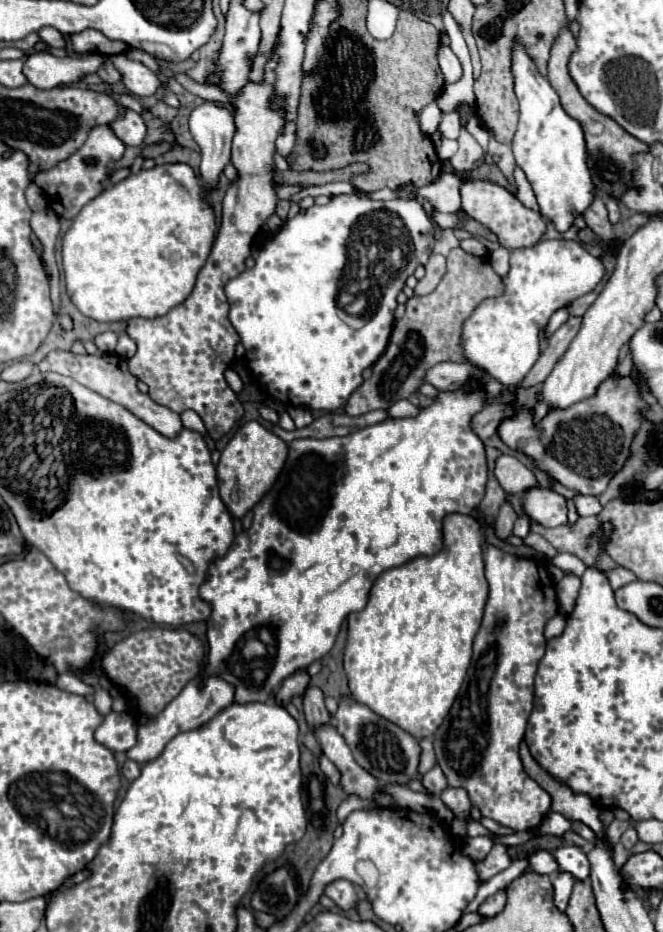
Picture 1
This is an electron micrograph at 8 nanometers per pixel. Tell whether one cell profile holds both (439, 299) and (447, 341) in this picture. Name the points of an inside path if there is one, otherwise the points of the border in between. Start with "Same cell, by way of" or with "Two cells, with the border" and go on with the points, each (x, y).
Same cell, by way of (447, 319)

